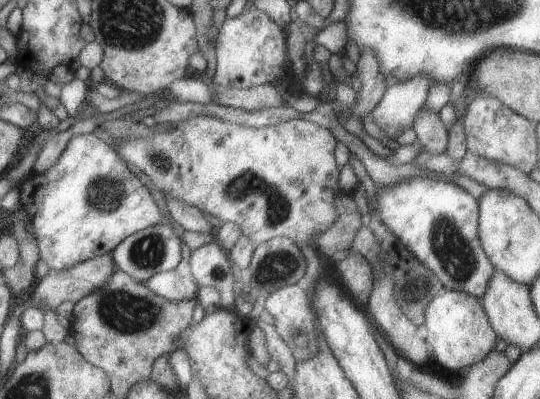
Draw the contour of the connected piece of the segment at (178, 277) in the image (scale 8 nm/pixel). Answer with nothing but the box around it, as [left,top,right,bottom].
[144,244,199,302]

